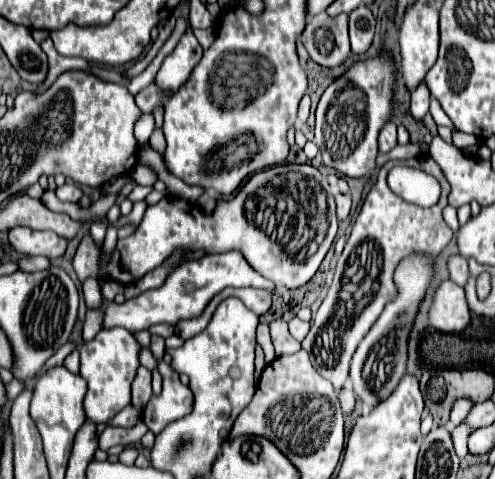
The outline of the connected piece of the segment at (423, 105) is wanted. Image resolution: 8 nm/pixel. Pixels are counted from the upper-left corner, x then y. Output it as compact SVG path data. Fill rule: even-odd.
M421 82L411 94L411 114L415 120L421 120L429 112L429 98L429 88L425 82Z

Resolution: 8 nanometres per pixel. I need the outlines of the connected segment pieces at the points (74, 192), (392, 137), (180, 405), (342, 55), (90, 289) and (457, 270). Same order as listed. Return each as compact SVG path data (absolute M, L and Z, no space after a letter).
M65 183L65 186L57 188L55 192L57 192L57 198L61 202L79 202L83 196L83 192L79 190L79 186L74 183Z
M387 122L379 134L379 152L389 152L391 148L397 146L397 130L395 130L395 122Z
M165 362L159 364L159 372L163 376L163 392L153 396L143 412L145 424L155 434L159 434L169 422L187 416L193 408L193 394L185 384L181 384L179 374Z
M319 12L305 26L301 38L313 62L321 66L339 66L351 52L349 34L347 34L347 14L335 18L327 12Z
M87 280L87 282L83 284L83 300L85 300L85 304L87 304L89 310L101 306L103 296L101 296L99 282L97 282L97 280Z
M451 254L449 260L447 260L447 270L449 270L449 278L459 284L459 286L465 286L465 280L467 280L467 260L459 254Z

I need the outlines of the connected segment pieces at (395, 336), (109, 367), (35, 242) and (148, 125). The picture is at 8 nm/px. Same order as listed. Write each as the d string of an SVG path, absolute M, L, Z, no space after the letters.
M413 254L405 258L397 272L395 272L395 284L397 284L397 296L391 300L379 320L373 324L369 334L361 340L359 348L353 354L351 360L351 382L355 394L361 398L365 408L373 408L377 400L383 400L393 392L393 388L399 384L399 380L405 376L405 362L407 362L407 332L411 330L411 324L415 320L419 302L425 296L425 290L431 282L431 266L433 258Z
M103 328L91 342L81 346L81 376L87 380L87 396L83 402L86 417L96 424L105 424L119 410L131 404L131 382L139 368L141 344L125 328Z
M13 228L9 232L9 244L27 256L45 256L49 260L55 260L59 256L65 254L67 250L67 238L51 232L51 230L43 230L43 232L35 232L29 228Z
M141 114L135 122L135 138L139 140L139 148L143 150L143 144L149 142L149 136L153 132L153 114Z

